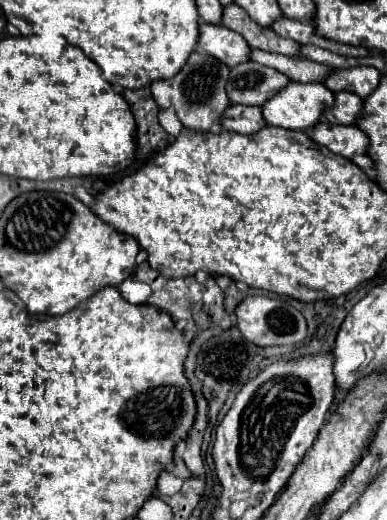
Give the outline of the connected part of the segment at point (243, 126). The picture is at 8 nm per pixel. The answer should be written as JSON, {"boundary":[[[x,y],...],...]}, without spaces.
{"boundary":[[[232,104],[228,112],[224,112],[224,118],[220,122],[224,130],[238,132],[238,134],[256,134],[260,128],[266,126],[262,118],[260,106],[240,106]]]}

